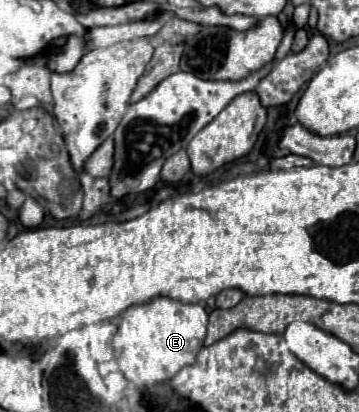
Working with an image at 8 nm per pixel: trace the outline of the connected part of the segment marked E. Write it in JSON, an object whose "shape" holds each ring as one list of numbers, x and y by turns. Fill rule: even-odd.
{"shape":[[154,297,152,301,144,305,134,305,124,311,122,321,118,325,118,333,114,335,114,349,116,349,116,361,120,371,128,381,134,385,146,389,156,383,166,383,172,379,182,367,192,365,196,361,198,351,204,345,206,337,206,325,208,325,208,311,204,305,194,305,194,303,182,303,170,297]]}

